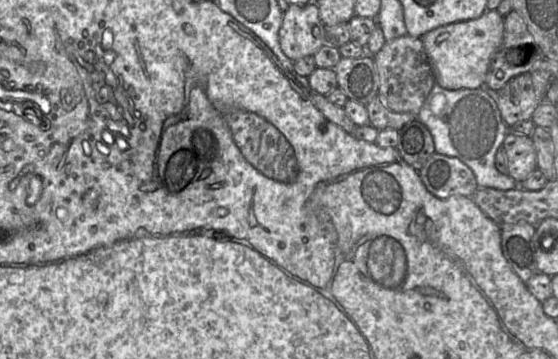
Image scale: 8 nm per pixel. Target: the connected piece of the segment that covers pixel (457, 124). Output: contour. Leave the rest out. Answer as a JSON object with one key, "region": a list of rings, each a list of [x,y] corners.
{"region":[[[434,84],[417,119],[430,131],[435,153],[456,157],[474,173],[478,188],[511,190],[518,183],[495,167],[495,156],[507,136],[507,125],[501,118],[495,92],[487,88],[448,90]]]}

